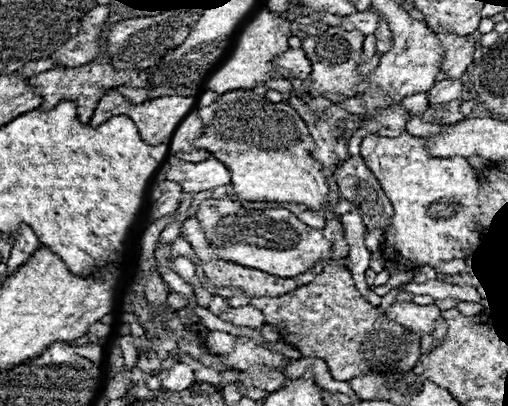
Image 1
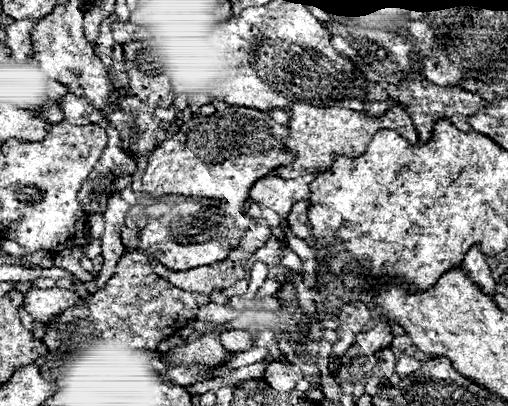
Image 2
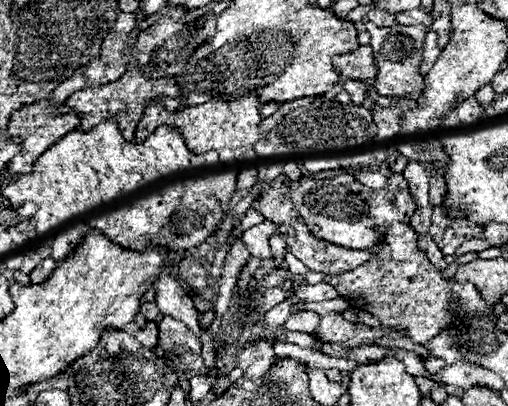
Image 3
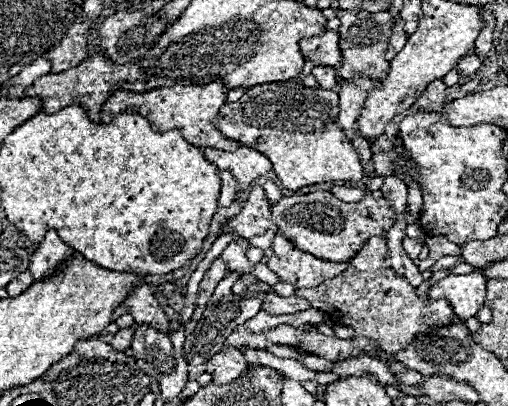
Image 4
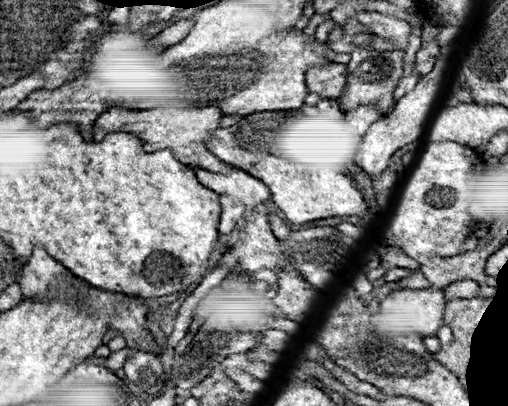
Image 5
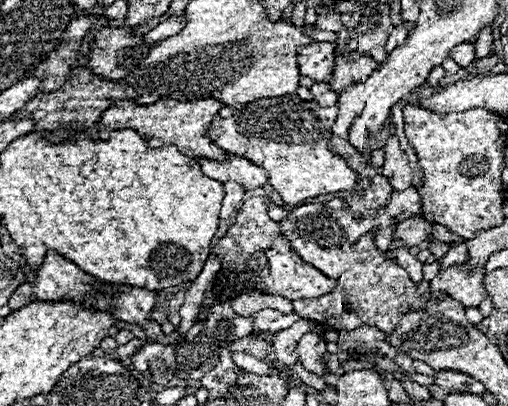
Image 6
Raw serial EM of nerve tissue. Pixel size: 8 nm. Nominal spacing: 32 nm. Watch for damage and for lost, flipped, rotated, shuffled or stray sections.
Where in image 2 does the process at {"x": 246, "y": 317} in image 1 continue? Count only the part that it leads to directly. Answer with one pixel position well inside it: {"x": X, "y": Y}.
{"x": 215, "y": 314}

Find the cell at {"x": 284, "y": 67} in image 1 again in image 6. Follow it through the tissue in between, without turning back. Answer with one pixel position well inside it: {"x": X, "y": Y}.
{"x": 316, "y": 61}

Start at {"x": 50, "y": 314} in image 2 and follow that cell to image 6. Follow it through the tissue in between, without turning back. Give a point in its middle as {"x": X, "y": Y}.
{"x": 469, "y": 290}

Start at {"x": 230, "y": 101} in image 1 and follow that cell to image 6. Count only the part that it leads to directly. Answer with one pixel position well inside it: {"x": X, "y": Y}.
{"x": 291, "y": 137}

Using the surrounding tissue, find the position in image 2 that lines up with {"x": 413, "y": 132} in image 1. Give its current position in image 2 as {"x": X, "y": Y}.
{"x": 56, "y": 118}

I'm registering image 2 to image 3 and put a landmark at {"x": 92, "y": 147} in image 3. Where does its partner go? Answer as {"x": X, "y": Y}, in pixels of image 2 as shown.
{"x": 461, "y": 149}

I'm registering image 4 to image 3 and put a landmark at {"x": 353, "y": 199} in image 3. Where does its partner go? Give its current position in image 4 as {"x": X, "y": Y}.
{"x": 329, "y": 213}

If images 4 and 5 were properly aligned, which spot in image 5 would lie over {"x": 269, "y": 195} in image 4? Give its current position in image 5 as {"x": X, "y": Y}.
{"x": 273, "y": 227}

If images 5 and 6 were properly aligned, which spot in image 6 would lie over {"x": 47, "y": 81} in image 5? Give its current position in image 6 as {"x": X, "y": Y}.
{"x": 50, "y": 80}

